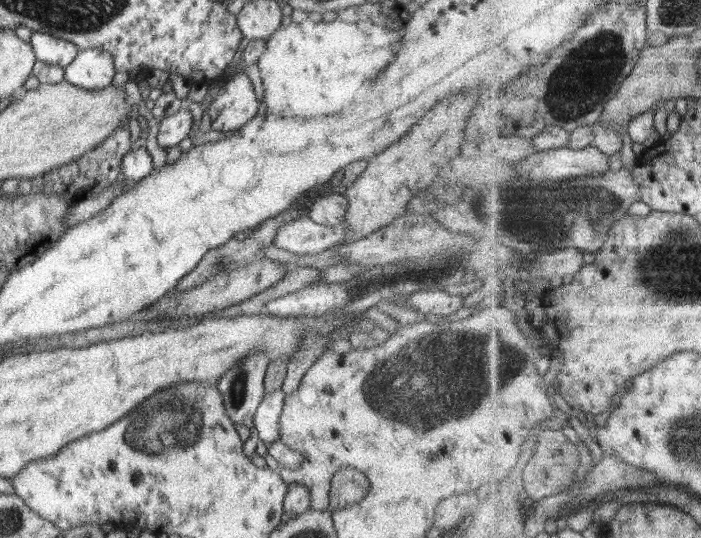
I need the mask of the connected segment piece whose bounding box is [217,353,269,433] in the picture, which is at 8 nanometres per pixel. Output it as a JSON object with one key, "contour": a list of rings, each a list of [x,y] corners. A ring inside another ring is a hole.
{"contour":[[[266,353],[250,354],[217,382],[228,416],[235,426],[244,424],[251,433],[253,416],[265,395],[263,384],[268,364],[269,356]]]}

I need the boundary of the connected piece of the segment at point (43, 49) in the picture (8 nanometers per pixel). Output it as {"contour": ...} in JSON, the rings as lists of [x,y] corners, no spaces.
{"contour":[[[33,32],[30,42],[35,58],[48,64],[56,64],[63,69],[66,68],[79,53],[79,48],[61,38],[54,38],[51,34]]]}

